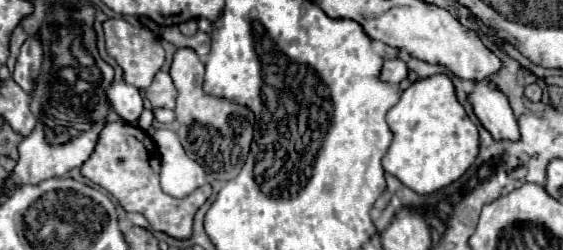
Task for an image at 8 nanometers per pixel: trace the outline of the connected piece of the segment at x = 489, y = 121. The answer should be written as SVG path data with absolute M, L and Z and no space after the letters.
M489 81L475 83L475 91L469 95L469 101L477 119L495 141L519 141L517 119L513 117L509 99L499 87L491 85Z

